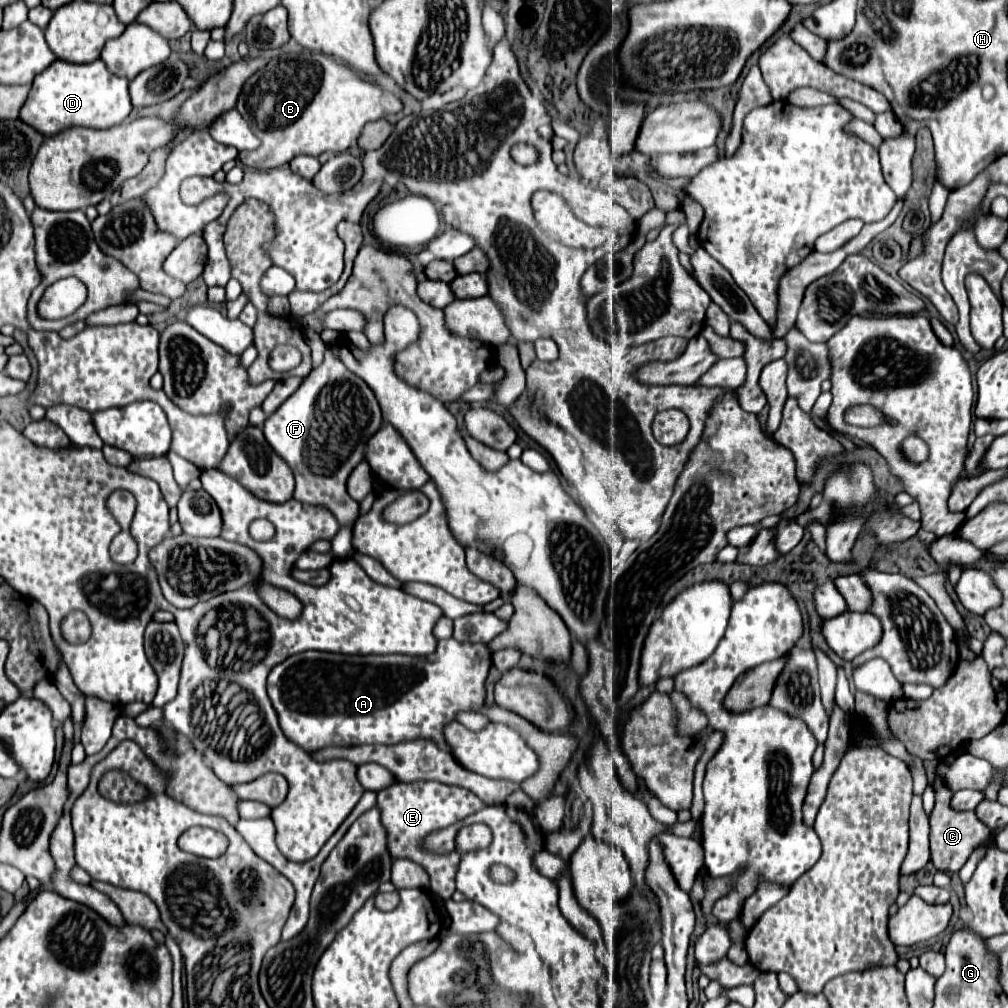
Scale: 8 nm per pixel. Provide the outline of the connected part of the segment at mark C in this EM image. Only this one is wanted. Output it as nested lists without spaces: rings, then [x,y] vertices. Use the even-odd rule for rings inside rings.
[[[936,776],[936,780],[934,780],[934,794],[936,794],[936,802],[934,802],[934,810],[930,814],[932,862],[938,870],[960,870],[966,864],[966,860],[970,858],[970,854],[990,840],[992,830],[974,814],[974,810],[960,812],[950,806],[954,792],[942,782],[940,776]]]

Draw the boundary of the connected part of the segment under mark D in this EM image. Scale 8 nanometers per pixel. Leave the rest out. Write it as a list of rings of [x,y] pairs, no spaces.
[[[56,60],[34,78],[30,98],[26,100],[26,106],[22,106],[20,118],[22,122],[30,122],[44,136],[52,136],[68,126],[110,128],[122,124],[130,116],[132,104],[128,82],[128,78],[112,74],[102,60],[94,60],[90,64]]]

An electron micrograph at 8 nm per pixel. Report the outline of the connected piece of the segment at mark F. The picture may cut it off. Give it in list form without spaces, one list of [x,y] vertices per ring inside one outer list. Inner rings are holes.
[[[326,354],[324,362],[302,380],[300,388],[266,418],[262,430],[268,444],[294,472],[294,500],[324,506],[342,524],[354,522],[354,514],[358,514],[358,504],[346,494],[346,478],[362,462],[366,442],[378,432],[382,422],[380,406],[370,386],[332,354]]]

